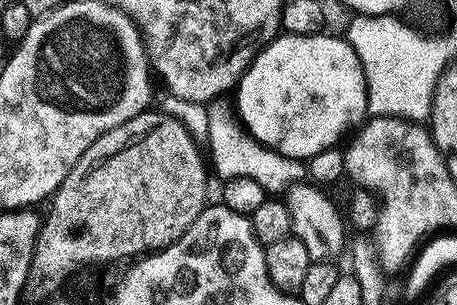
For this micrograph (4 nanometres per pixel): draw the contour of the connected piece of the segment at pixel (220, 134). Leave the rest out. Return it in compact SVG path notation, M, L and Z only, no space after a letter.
M215 100L207 106L207 141L206 145L211 146L211 158L209 154L209 162L215 170L220 174L220 179L229 178L248 178L249 180L257 180L257 184L261 184L261 188L268 192L281 192L287 186L296 182L302 182L308 177L307 167L298 158L286 158L284 154L278 154L272 150L270 146L264 146L251 133L241 125L240 119L237 117L236 111L231 110L223 103L223 100Z

